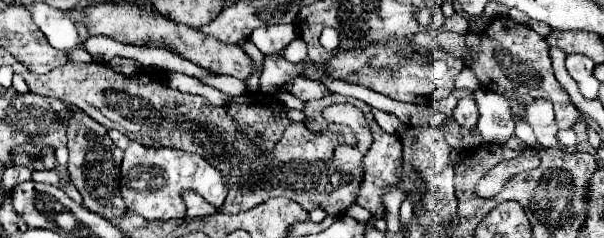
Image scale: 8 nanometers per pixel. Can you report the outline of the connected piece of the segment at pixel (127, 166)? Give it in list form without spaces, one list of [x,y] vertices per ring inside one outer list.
[[[109,131],[109,137],[117,147],[125,151],[121,163],[121,195],[129,211],[145,217],[145,219],[183,219],[185,203],[181,201],[181,193],[185,189],[199,191],[213,207],[221,209],[227,197],[227,185],[217,169],[213,169],[203,157],[195,153],[185,153],[177,149],[145,149],[139,143],[131,143],[119,131]]]

